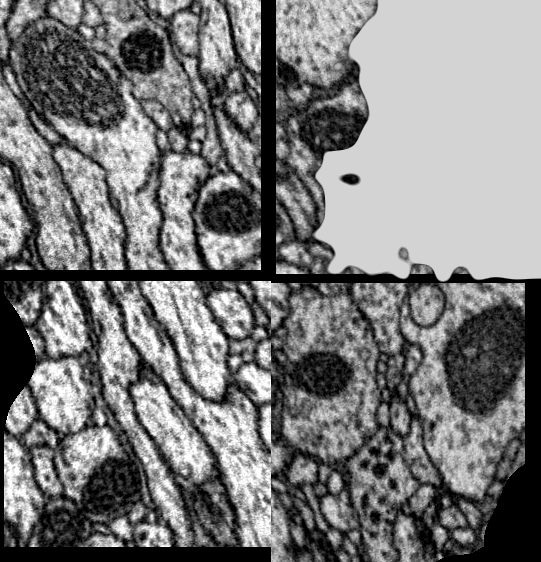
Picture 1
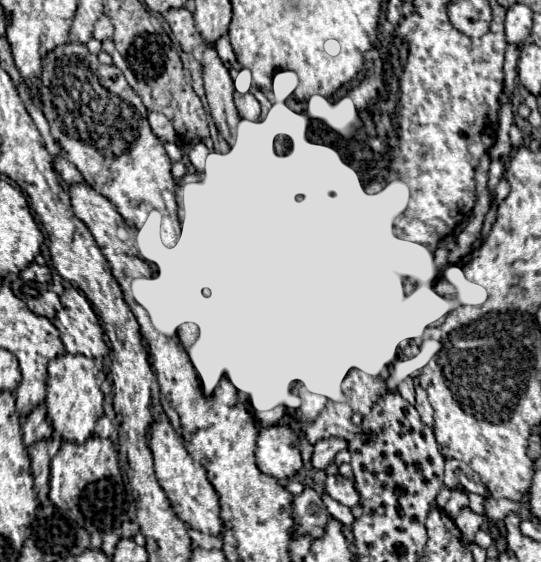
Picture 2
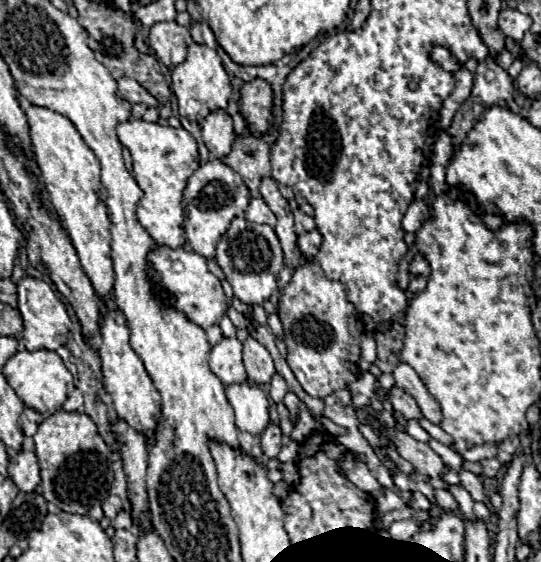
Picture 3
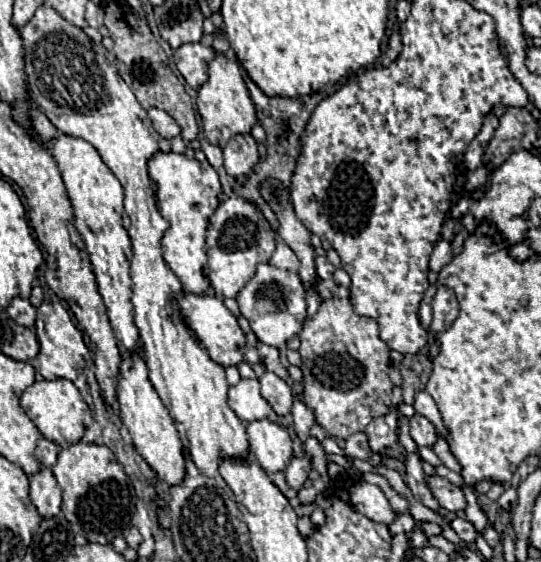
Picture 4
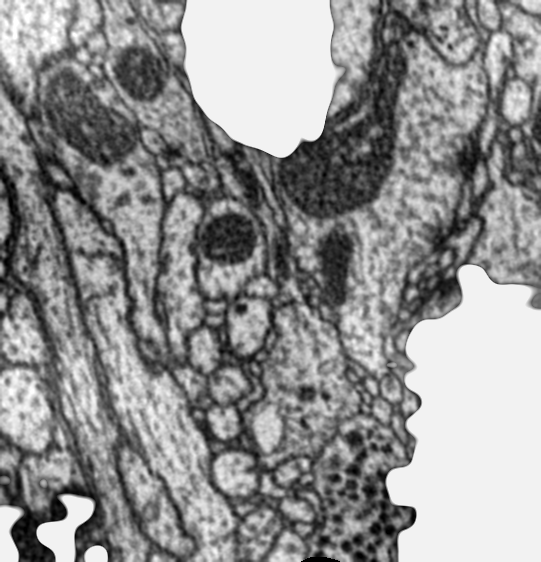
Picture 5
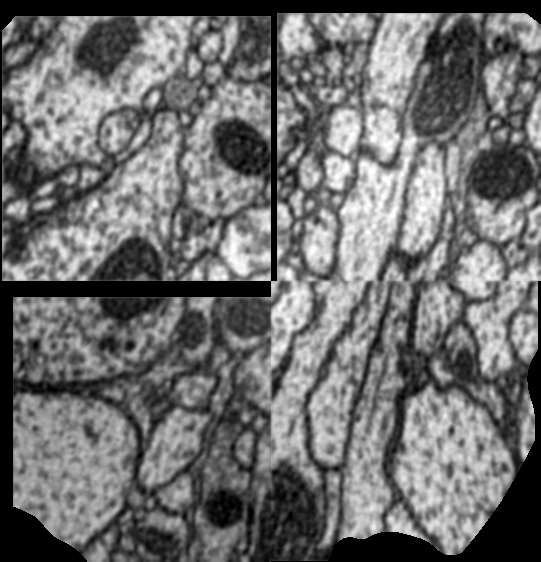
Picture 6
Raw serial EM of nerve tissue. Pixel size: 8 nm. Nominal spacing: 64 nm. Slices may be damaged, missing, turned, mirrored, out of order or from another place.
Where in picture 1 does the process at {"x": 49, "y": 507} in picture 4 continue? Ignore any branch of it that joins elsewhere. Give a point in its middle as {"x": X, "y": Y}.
{"x": 45, "y": 472}

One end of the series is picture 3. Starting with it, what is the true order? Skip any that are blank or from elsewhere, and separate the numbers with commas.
3, 4, 6, 1, 2, 5

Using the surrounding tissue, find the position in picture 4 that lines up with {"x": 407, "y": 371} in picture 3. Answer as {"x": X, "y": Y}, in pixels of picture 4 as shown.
{"x": 430, "y": 404}

